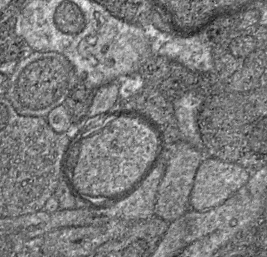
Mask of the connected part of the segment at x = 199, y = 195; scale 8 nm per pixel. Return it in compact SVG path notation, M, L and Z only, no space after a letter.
M204 157L195 175L190 209L204 212L218 207L245 187L250 176L238 164Z

